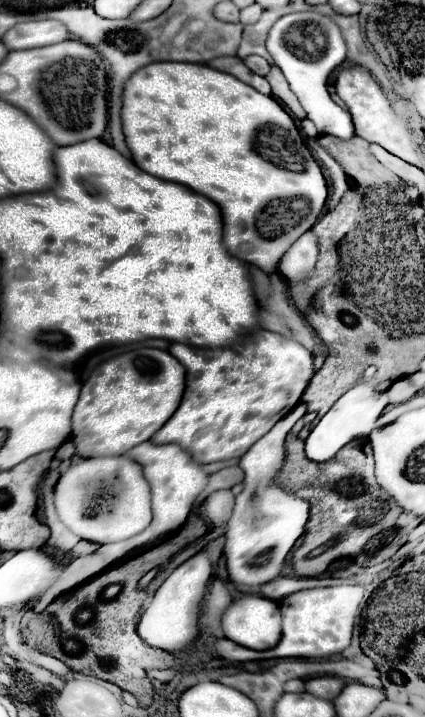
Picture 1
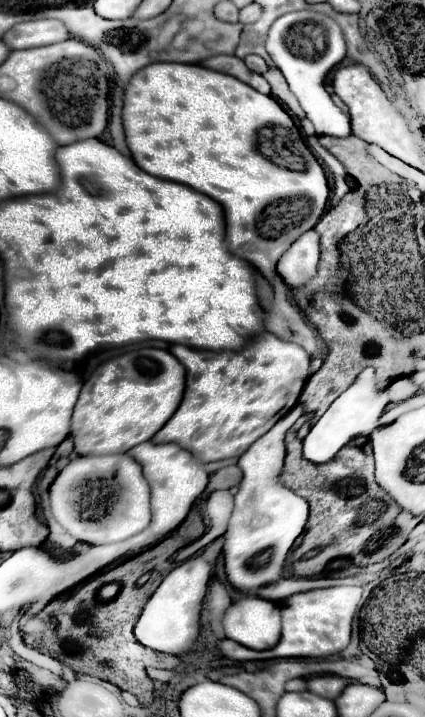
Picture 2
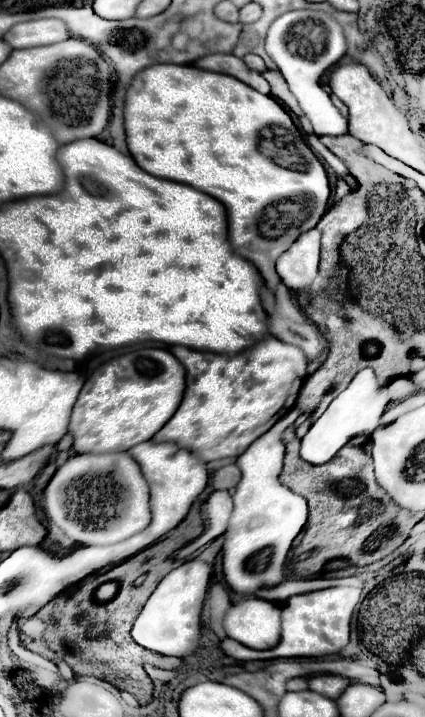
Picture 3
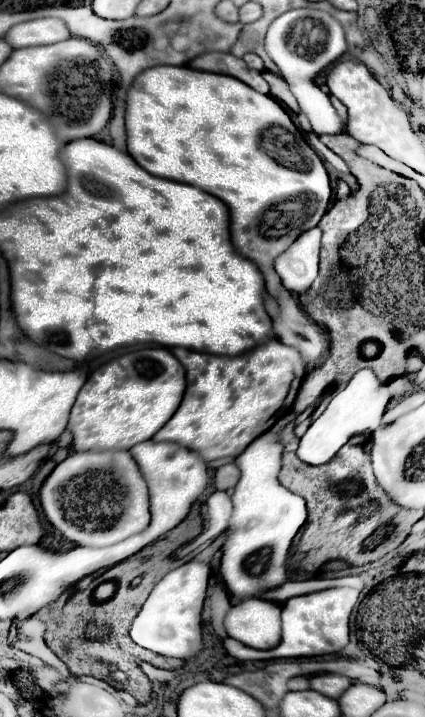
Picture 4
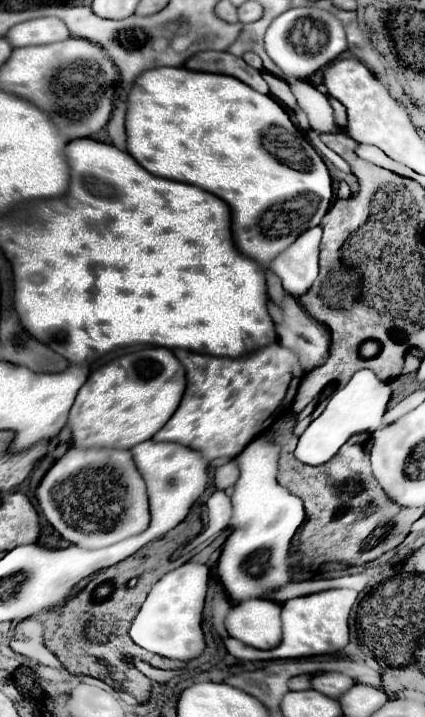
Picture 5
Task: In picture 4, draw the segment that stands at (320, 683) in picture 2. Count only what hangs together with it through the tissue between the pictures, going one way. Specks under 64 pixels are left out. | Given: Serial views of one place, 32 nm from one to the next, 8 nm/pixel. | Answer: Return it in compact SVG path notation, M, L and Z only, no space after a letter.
M318 674L310 678L310 688L316 692L322 692L328 698L340 698L344 690L352 686L352 680L342 674Z

